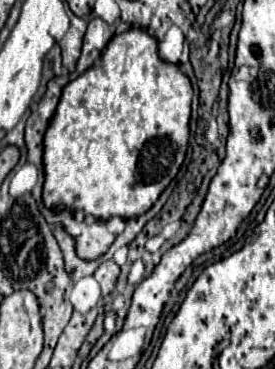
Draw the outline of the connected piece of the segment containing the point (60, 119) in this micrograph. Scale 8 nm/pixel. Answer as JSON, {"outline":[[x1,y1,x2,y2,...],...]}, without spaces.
{"outline":[[129,29,115,35,99,65,69,81,57,103,43,137,43,205,49,209,83,211,95,219,133,219,151,209,161,191,175,179,183,165,189,141,193,89,187,75,157,55,157,39,145,29]]}

